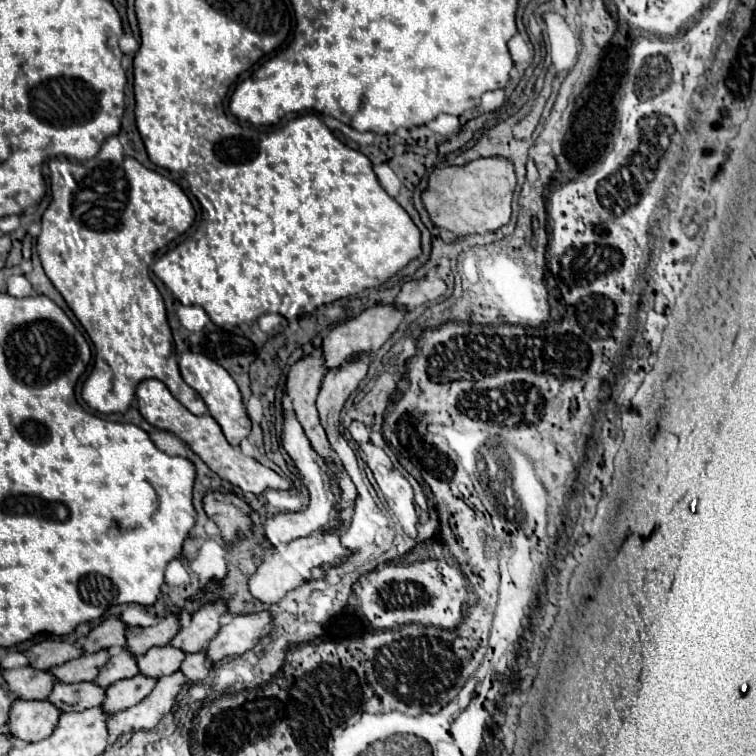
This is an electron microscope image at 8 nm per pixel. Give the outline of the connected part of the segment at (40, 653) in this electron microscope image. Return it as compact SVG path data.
M45 640L35 644L29 650L31 666L39 670L49 670L55 666L61 666L73 658L83 656L83 650L79 650L79 644L71 644L65 640Z

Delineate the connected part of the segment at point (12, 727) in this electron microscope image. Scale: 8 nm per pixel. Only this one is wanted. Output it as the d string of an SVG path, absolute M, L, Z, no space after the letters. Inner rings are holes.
M15 700L9 712L9 732L13 736L19 736L27 742L39 742L55 730L55 722L59 722L59 710L51 706L51 702L27 702L27 700Z

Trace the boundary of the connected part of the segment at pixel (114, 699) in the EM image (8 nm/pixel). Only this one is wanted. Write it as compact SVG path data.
M137 674L135 678L125 678L123 682L115 682L115 686L107 688L107 698L103 702L105 712L121 712L135 704L139 704L155 686L155 678L143 678Z

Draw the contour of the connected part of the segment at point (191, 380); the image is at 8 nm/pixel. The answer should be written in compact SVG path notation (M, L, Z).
M185 352L179 358L179 370L183 380L199 392L199 396L203 398L203 402L207 404L211 416L219 422L227 442L231 442L231 446L239 446L239 442L243 438L249 436L251 432L251 420L247 418L245 410L243 410L243 400L241 400L241 392L235 384L235 380L229 376L229 372L219 366L217 362L213 362L211 358L203 356L203 354L193 354L193 352Z

